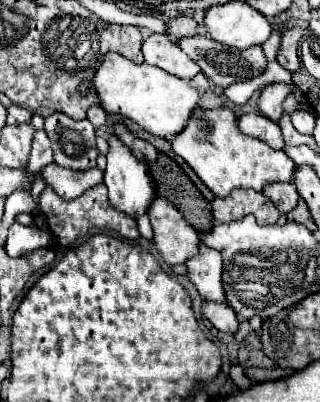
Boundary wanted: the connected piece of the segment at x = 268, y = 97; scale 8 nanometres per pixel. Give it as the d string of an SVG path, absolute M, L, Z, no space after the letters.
M271 83L267 87L263 87L261 95L259 95L259 109L265 117L277 121L283 113L283 101L293 95L295 87L291 83Z

